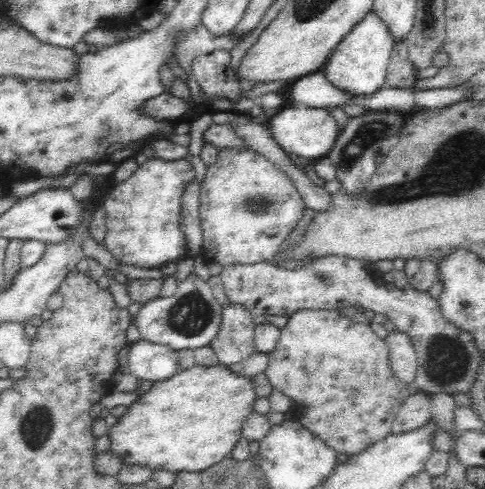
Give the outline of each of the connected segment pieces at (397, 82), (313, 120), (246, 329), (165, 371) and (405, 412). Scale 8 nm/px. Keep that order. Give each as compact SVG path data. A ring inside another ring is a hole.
M406 39L396 40L387 66L384 87L414 88L416 77L412 69Z
M283 105L268 120L268 127L276 144L286 154L296 154L300 158L308 158L313 161L328 156L341 132L336 118L328 109L306 106L288 107Z
M242 304L222 305L218 332L209 342L220 365L230 366L257 352L254 345L256 322L253 313Z
M144 339L129 344L127 358L130 372L139 380L163 381L180 370L174 349Z
M418 391L406 398L406 402L400 407L392 426L392 433L398 434L414 430L424 424L430 416L430 398Z

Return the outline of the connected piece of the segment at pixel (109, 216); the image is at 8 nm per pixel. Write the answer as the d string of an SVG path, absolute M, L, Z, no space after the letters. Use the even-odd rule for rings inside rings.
M154 156L125 182L112 183L110 192L103 197L105 248L118 262L140 268L156 268L188 257L187 239L181 230L181 209L184 194L195 180L195 170L187 159L167 161Z

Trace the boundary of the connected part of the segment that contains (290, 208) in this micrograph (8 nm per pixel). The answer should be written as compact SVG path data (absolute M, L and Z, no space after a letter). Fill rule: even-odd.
M220 149L215 166L207 168L206 180L200 186L200 217L204 232L202 260L220 262L222 266L254 264L269 261L278 252L278 246L308 213L297 187L286 171L278 169L275 162L260 156L251 149Z

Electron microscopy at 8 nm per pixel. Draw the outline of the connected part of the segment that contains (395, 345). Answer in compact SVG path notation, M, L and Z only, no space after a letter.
M392 331L385 338L389 348L389 365L396 379L410 384L414 382L417 371L417 356L409 336Z

